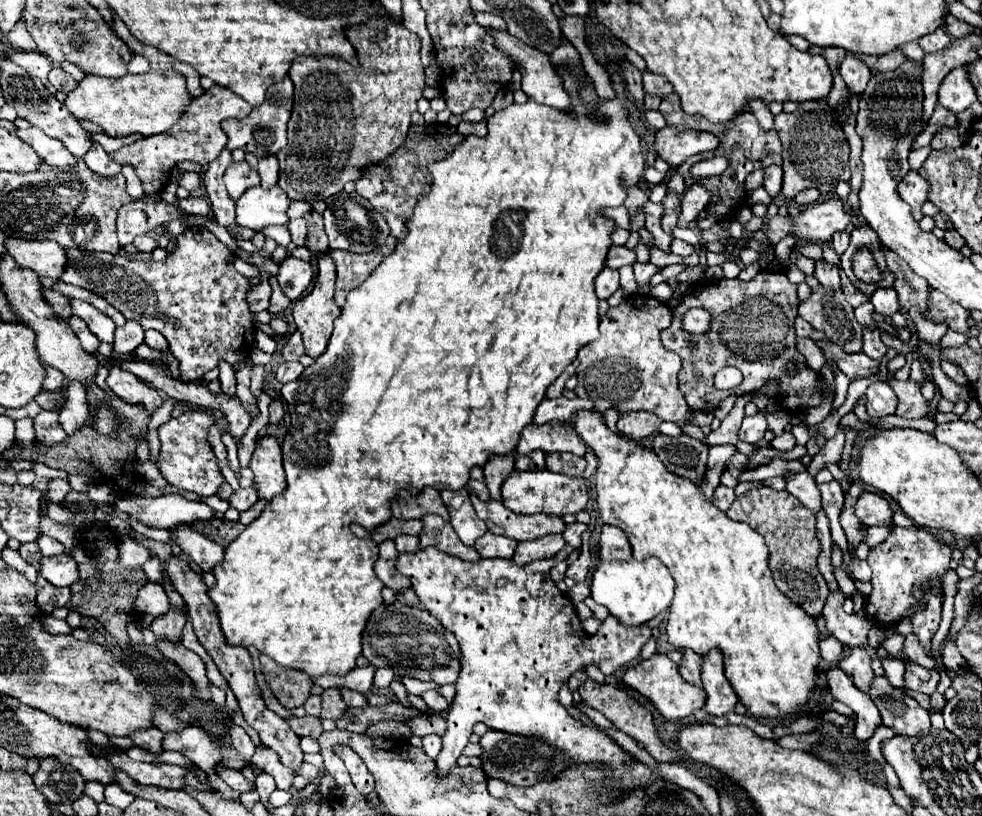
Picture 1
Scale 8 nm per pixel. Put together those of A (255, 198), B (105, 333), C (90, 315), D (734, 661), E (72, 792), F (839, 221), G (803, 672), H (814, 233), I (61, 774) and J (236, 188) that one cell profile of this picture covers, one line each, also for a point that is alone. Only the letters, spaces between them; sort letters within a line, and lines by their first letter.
A
B C
D G
E I
F H
J

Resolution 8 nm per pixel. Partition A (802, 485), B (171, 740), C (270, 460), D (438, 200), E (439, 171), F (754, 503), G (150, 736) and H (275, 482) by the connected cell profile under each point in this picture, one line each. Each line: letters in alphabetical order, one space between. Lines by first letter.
A
B
C H
D E
F
G

